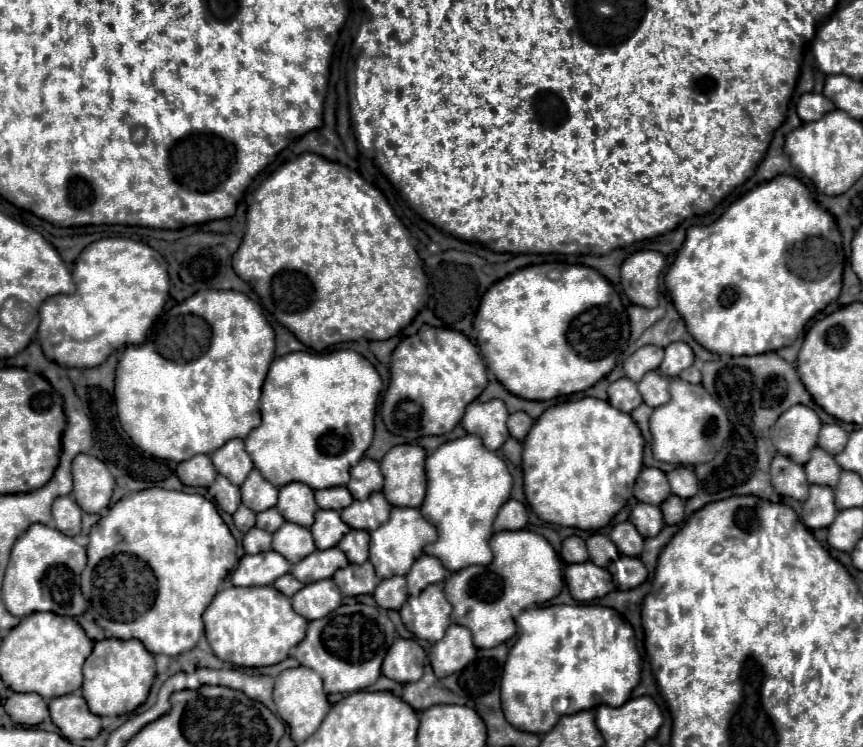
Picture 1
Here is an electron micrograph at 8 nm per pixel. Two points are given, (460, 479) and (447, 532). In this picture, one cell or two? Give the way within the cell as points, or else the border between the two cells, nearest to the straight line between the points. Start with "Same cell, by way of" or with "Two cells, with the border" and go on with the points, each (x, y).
Same cell, by way of (455, 507)

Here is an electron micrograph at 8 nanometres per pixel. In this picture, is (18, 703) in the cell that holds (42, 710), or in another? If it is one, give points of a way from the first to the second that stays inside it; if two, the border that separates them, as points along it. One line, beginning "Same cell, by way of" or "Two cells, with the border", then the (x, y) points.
Same cell, by way of (30, 707)

